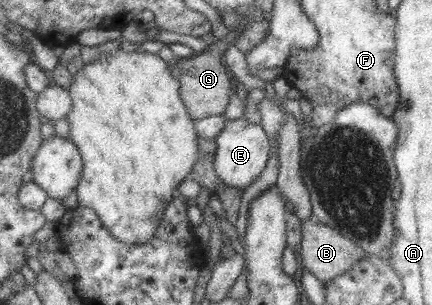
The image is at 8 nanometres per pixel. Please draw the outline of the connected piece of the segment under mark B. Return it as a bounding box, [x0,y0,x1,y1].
[299,217,369,281]

